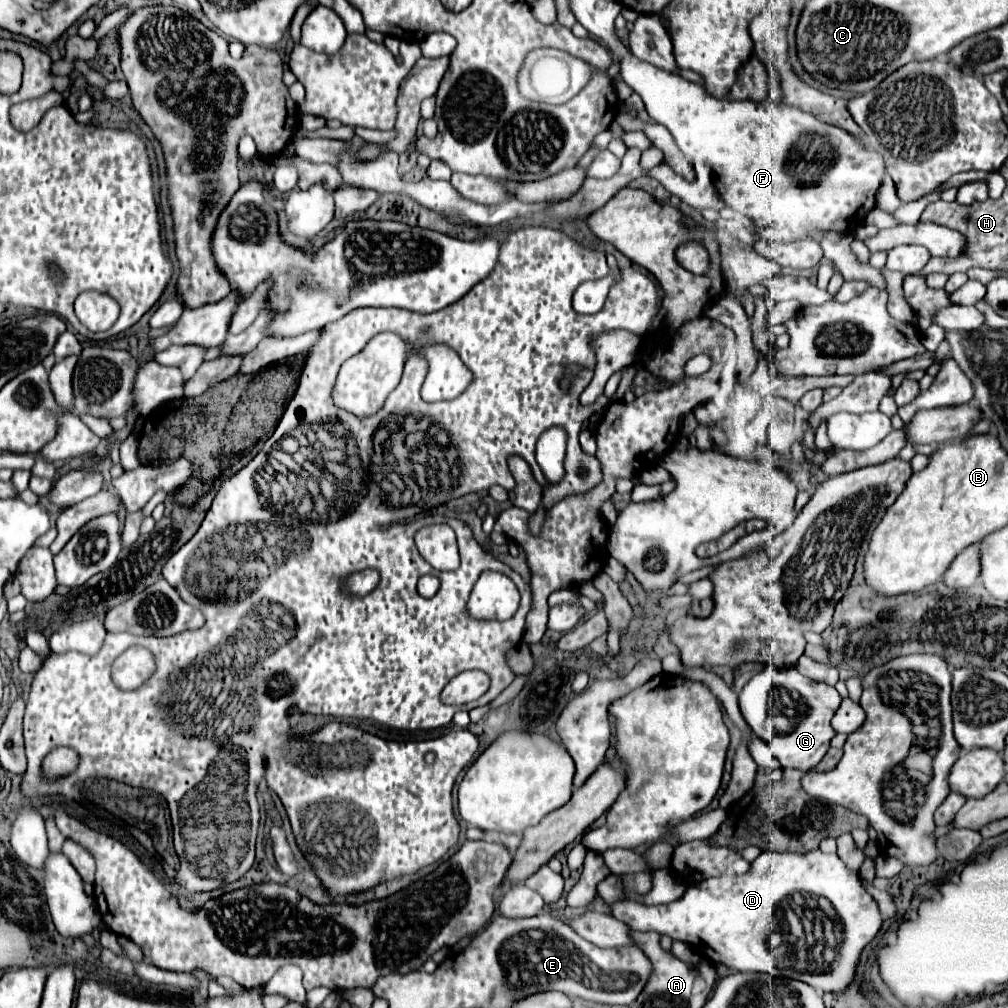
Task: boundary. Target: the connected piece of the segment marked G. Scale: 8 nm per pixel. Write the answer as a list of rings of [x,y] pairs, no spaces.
[[[767,664],[759,674],[755,674],[739,692],[739,708],[745,718],[745,722],[751,726],[751,730],[769,744],[773,756],[781,762],[783,768],[797,768],[801,772],[813,770],[821,758],[829,750],[829,742],[835,736],[835,730],[831,728],[831,718],[835,710],[841,704],[841,696],[833,686],[827,686],[823,682],[815,682],[803,674],[799,674],[795,668],[775,668]]]

